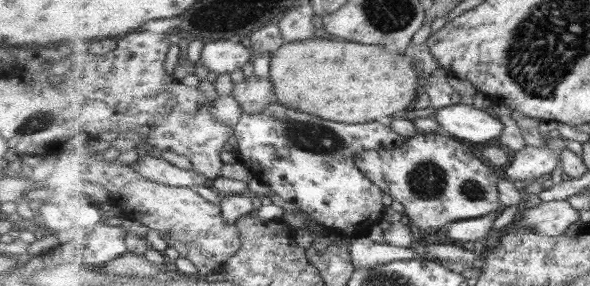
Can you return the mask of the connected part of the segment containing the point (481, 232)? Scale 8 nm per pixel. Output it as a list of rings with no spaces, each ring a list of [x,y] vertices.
[[[501,206],[500,210],[491,212],[482,218],[458,220],[446,228],[446,235],[452,241],[462,241],[466,246],[476,240],[486,239],[494,226],[494,220],[504,212],[504,209],[504,206]]]

